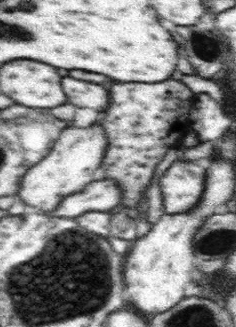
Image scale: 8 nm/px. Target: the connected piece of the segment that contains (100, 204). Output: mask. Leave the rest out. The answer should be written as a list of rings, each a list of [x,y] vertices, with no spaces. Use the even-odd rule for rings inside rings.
[[[93,180],[81,191],[62,199],[53,212],[55,217],[76,218],[87,211],[117,210],[123,201],[123,190],[116,180]]]

